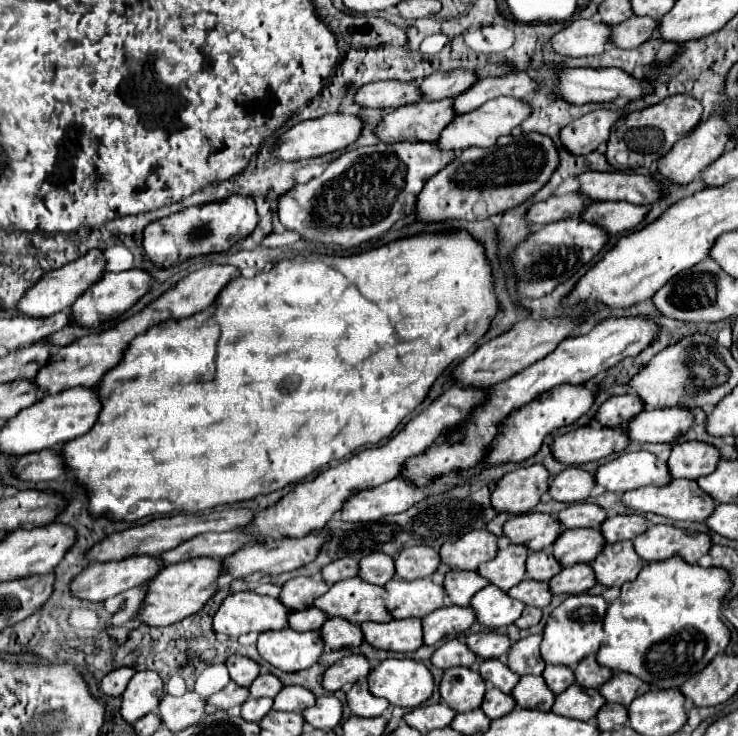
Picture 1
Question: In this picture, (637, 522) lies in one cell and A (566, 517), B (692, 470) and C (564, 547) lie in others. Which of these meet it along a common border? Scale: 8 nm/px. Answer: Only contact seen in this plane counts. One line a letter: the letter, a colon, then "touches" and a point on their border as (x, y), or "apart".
A: touches (602, 522)
B: apart
C: touches (602, 536)

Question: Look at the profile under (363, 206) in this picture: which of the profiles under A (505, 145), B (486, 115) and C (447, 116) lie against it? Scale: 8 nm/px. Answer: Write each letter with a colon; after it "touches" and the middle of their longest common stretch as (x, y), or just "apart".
A: touches (433, 176)
B: touches (444, 149)
C: touches (409, 140)

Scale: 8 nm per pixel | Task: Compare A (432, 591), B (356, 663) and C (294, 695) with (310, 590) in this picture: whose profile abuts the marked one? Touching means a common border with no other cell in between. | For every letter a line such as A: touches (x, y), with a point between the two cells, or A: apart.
A: apart
B: apart
C: apart

